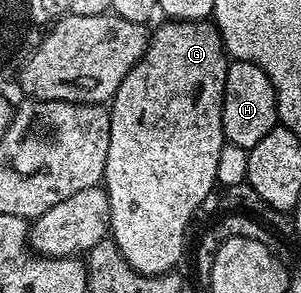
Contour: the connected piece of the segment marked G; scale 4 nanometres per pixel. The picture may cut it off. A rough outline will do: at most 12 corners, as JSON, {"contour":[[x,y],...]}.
{"contour":[[165,21],[108,108],[121,256],[178,266],[214,194],[230,60]]}

